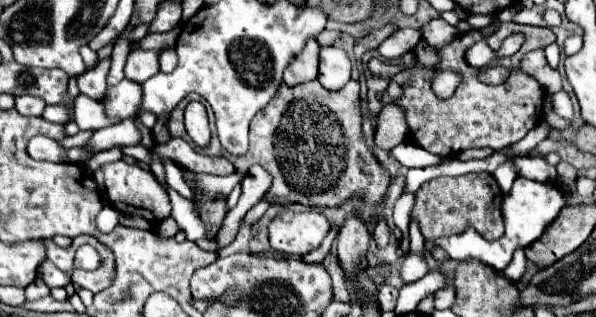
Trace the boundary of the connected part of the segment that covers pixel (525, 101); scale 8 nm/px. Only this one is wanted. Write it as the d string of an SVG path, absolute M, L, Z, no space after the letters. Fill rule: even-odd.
M500 22L498 28L490 34L490 36L484 36L480 30L470 30L470 32L464 32L464 36L458 36L456 40L452 40L448 46L440 48L438 52L442 54L442 62L440 62L440 68L444 70L454 70L460 74L460 84L456 88L456 92L442 100L434 94L432 90L432 74L422 74L412 70L414 66L410 64L410 58L412 54L408 52L406 56L402 58L396 58L396 60L386 60L378 54L378 50L374 52L366 52L362 56L362 62L364 66L368 64L370 58L380 58L382 62L386 64L406 64L406 68L392 76L392 80L396 80L398 84L404 86L404 82L408 82L408 76L412 76L412 82L410 86L402 88L402 96L394 102L398 102L402 108L406 108L406 120L408 120L408 126L410 126L410 138L414 144L418 144L420 148L428 150L428 152L434 152L434 154L442 154L442 156L454 156L466 148L492 148L492 150L502 150L518 140L522 140L528 130L532 130L540 118L542 118L542 100L544 100L544 90L542 86L538 84L536 78L530 78L528 74L524 74L518 66L520 66L520 60L524 58L526 52L530 50L536 50L536 48L546 48L548 44L552 44L556 40L556 36L552 34L550 28L538 28L538 26L524 26L524 24L516 24L516 22ZM512 34L524 34L524 44L522 48L512 54L512 56L500 56L492 62L492 66L504 66L510 70L510 76L504 84L500 86L488 86L484 84L478 74L482 72L480 68L472 68L464 54L470 46L474 46L476 42L484 40L490 48L498 50L502 46L502 42L512 36Z

